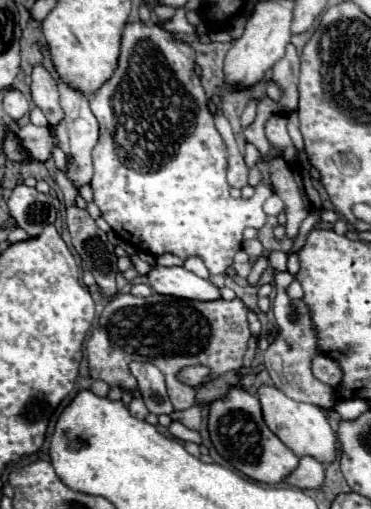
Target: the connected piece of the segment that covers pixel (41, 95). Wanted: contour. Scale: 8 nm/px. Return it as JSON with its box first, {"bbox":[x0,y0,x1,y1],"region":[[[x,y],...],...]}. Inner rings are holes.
{"bbox":[32,66,62,126],"region":[[[36,66],[32,72],[32,100],[44,112],[50,126],[62,122],[62,106],[58,100],[58,84],[44,66]]]}

